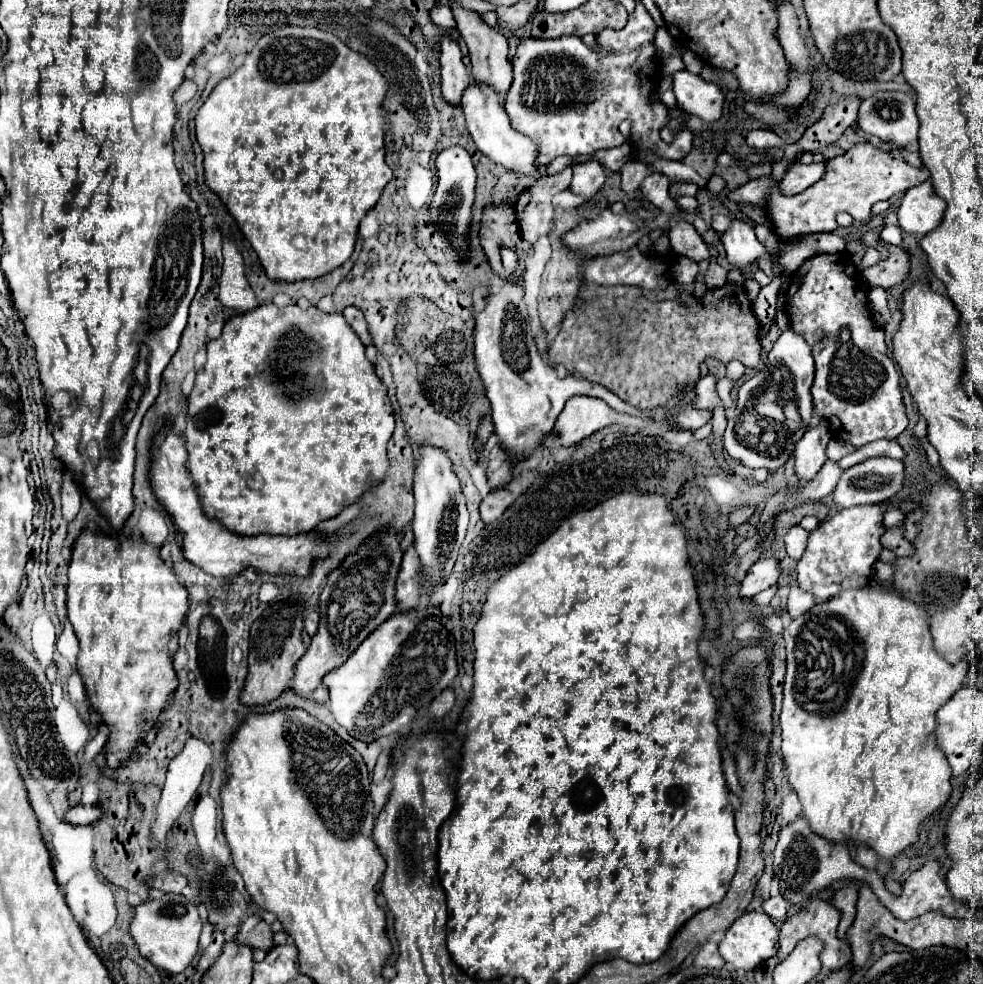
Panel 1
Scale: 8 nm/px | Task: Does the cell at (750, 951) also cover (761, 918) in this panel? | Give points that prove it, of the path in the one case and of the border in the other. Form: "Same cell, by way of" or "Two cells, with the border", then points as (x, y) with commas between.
Same cell, by way of (753, 935)

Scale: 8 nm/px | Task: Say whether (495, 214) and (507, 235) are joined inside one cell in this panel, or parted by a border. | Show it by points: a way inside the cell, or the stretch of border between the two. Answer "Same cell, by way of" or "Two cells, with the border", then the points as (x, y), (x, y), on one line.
Same cell, by way of (500, 224)

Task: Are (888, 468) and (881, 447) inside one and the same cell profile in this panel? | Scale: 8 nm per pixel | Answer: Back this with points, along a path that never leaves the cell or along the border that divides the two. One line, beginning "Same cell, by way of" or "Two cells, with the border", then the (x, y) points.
Two cells, with the border (842, 471), (874, 457), (902, 460)

